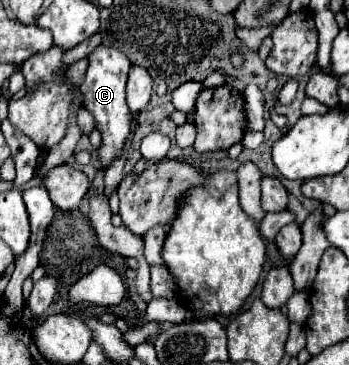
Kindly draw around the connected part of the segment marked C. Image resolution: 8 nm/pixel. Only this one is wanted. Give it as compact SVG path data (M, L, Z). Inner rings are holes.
M100 44L90 53L87 74L85 74L83 84L79 86L83 92L83 108L91 112L95 120L95 128L101 132L101 146L97 150L101 170L109 168L113 160L121 158L125 142L131 134L133 114L125 102L125 82L127 82L129 68L131 68L131 62L127 60L127 56L113 46Z

